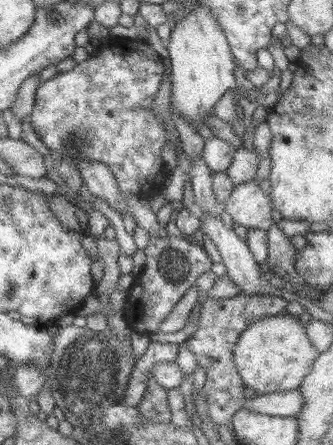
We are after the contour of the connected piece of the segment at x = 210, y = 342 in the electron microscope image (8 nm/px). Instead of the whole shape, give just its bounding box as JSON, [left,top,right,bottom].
[186,293,287,426]

